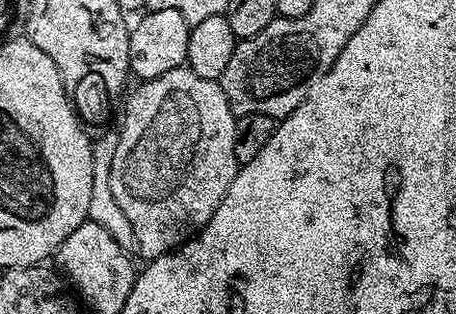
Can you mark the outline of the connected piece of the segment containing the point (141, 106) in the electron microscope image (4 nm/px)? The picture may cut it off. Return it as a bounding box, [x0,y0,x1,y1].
[109,67,241,262]

